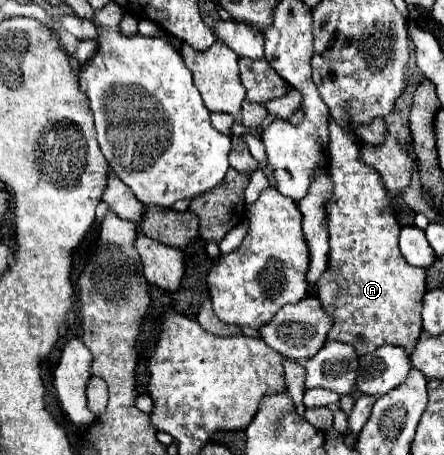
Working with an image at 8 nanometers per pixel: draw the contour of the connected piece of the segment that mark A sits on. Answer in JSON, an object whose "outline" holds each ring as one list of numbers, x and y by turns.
{"outline":[[328,118,330,130,330,174,334,180,334,192,326,206,328,210,328,230,330,230,330,254,328,254,328,270,316,282,318,298,322,304,332,312,334,326,328,334,328,340,348,342,356,348,358,354,374,352,382,344,396,344,402,346,408,354,412,352,420,332,420,306,422,296,426,292,426,274,422,268,410,266,398,248,398,234,400,226,392,214,388,192,380,180,380,174,370,166,364,166,358,160,358,142,356,134,336,126]]}

